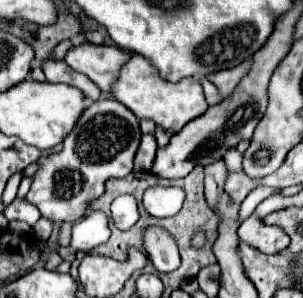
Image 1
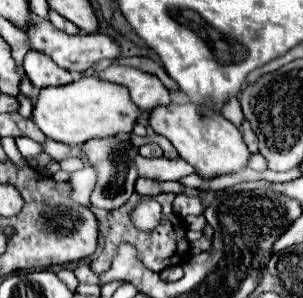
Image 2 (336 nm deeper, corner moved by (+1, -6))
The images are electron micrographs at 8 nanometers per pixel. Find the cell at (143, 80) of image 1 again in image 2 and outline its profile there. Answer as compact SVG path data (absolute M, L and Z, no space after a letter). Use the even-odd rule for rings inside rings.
M168 104L152 110L150 114L150 126L156 134L166 136L178 154L194 168L196 174L204 180L212 180L222 174L232 174L242 168L246 168L252 152L246 148L240 130L228 122L222 114L208 112L208 116L202 116L196 112L194 104Z

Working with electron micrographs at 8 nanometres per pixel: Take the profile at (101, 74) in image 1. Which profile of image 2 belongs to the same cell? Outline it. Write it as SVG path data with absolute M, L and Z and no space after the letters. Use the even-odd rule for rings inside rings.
M108 66L100 72L100 78L126 86L134 104L144 112L152 112L156 106L166 106L172 102L168 88L158 80L158 76L146 74L138 68Z

